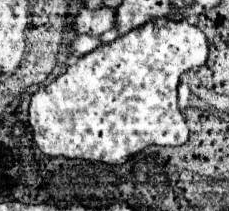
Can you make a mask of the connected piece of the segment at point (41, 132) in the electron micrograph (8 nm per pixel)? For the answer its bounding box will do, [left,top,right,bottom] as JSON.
[28,19,208,165]

